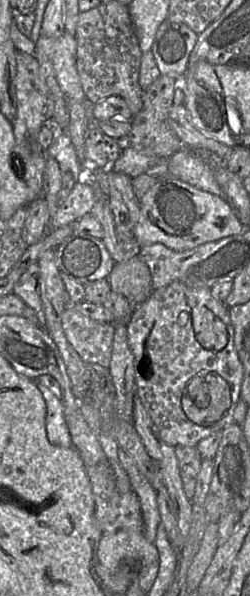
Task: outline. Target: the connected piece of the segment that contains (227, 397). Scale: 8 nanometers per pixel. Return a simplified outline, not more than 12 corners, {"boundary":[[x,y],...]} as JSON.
{"boundary":[[216,372],[201,378],[208,405],[183,393],[181,405],[197,425],[220,420],[232,405],[231,386]]}

